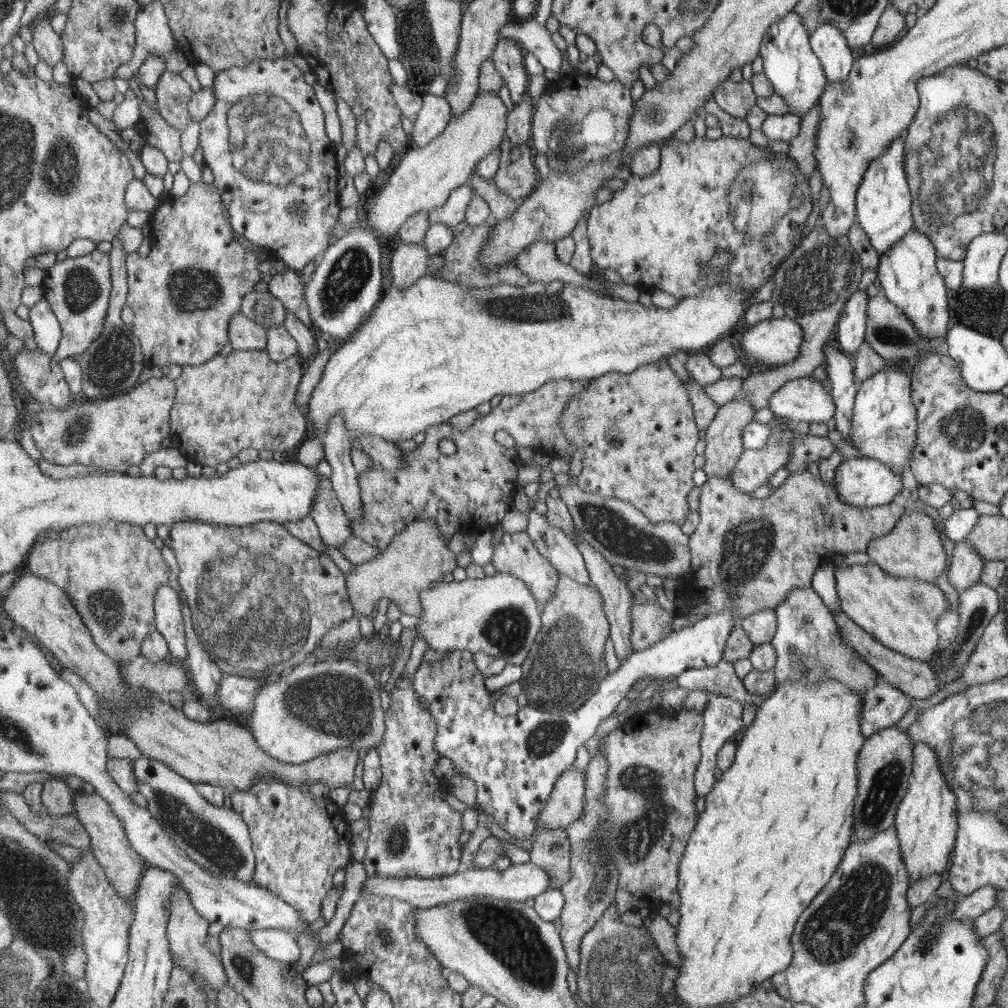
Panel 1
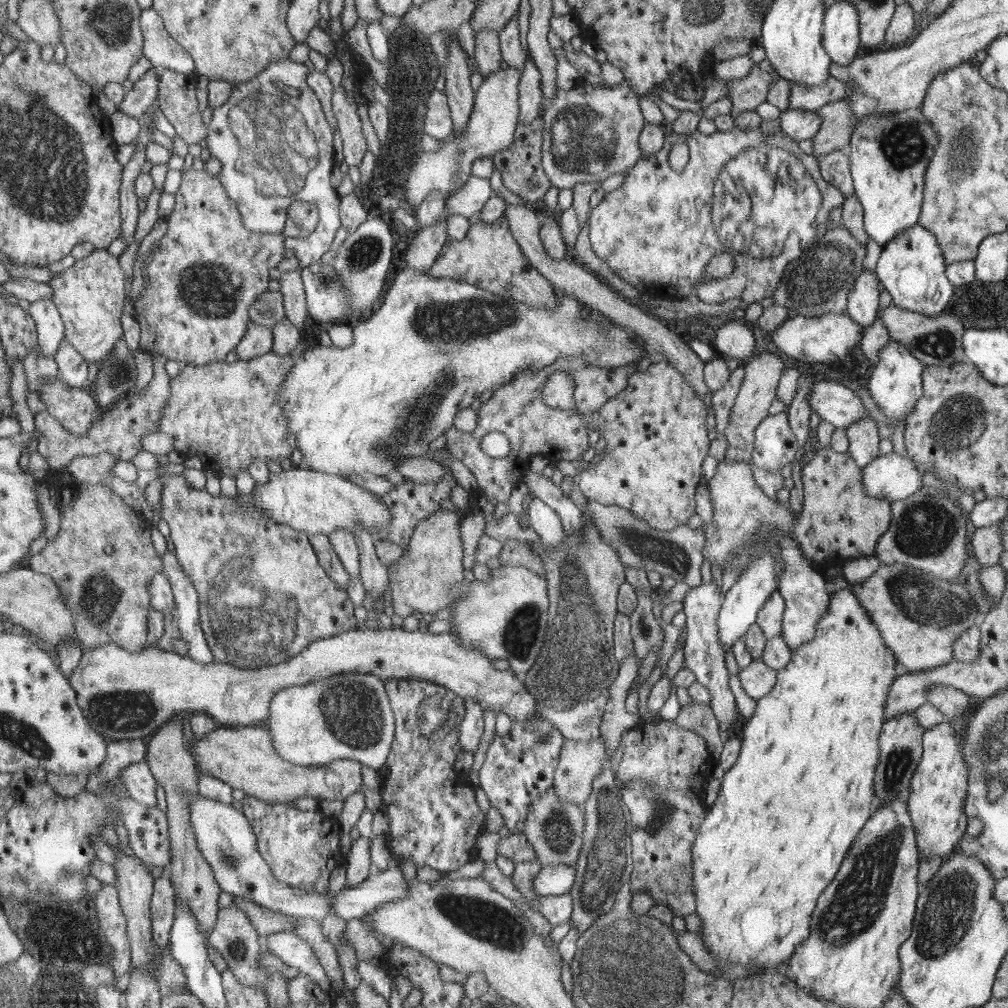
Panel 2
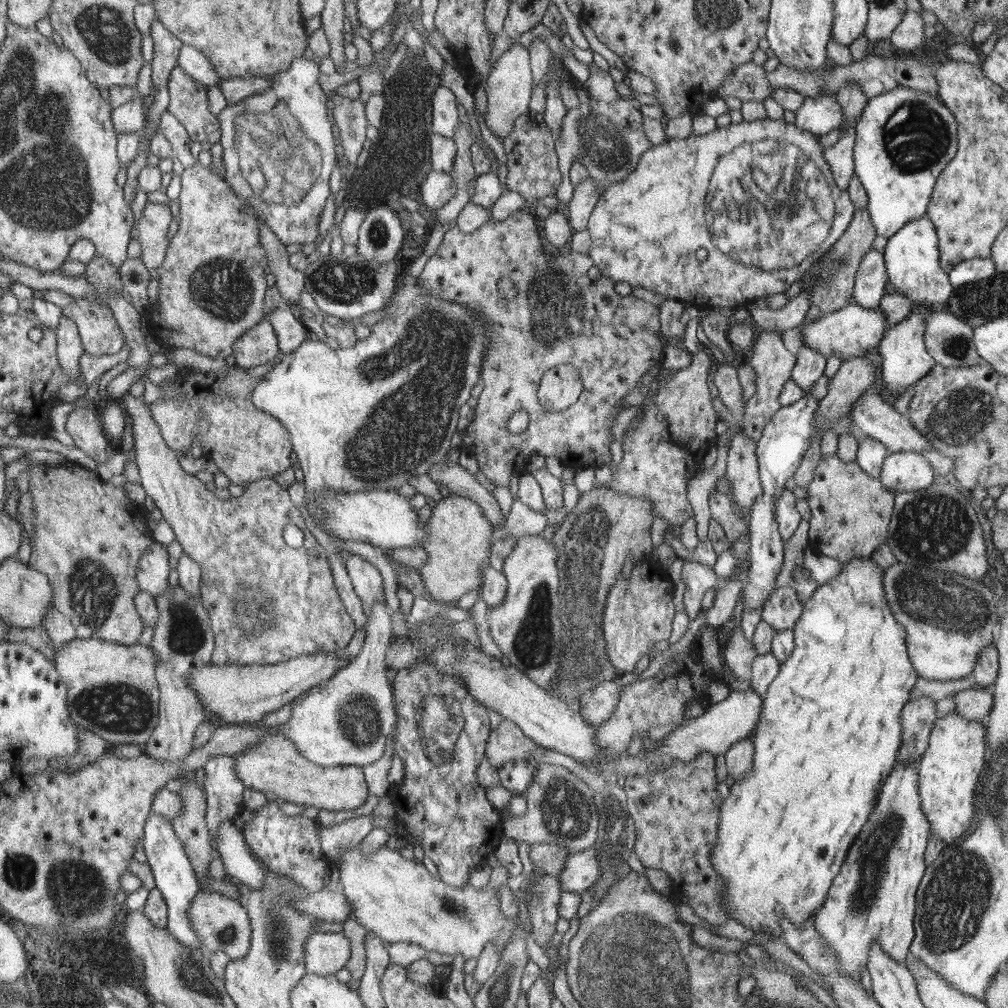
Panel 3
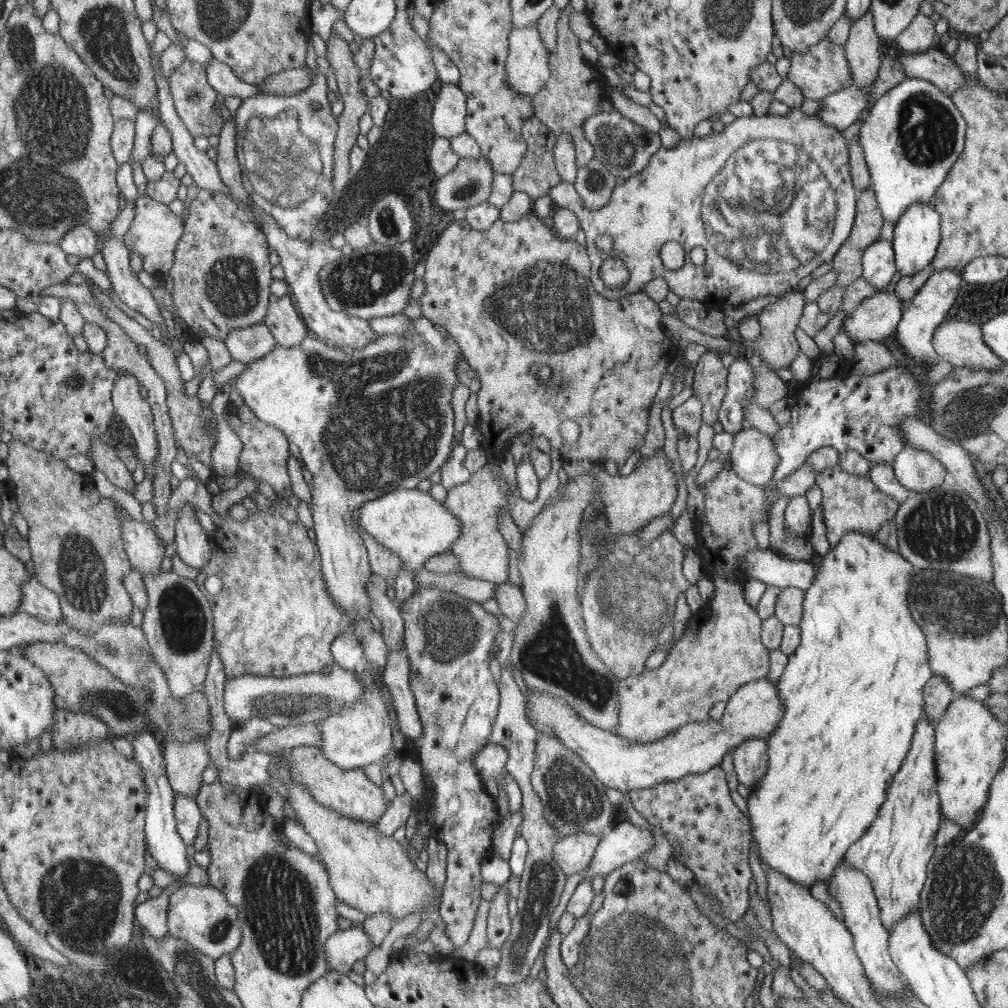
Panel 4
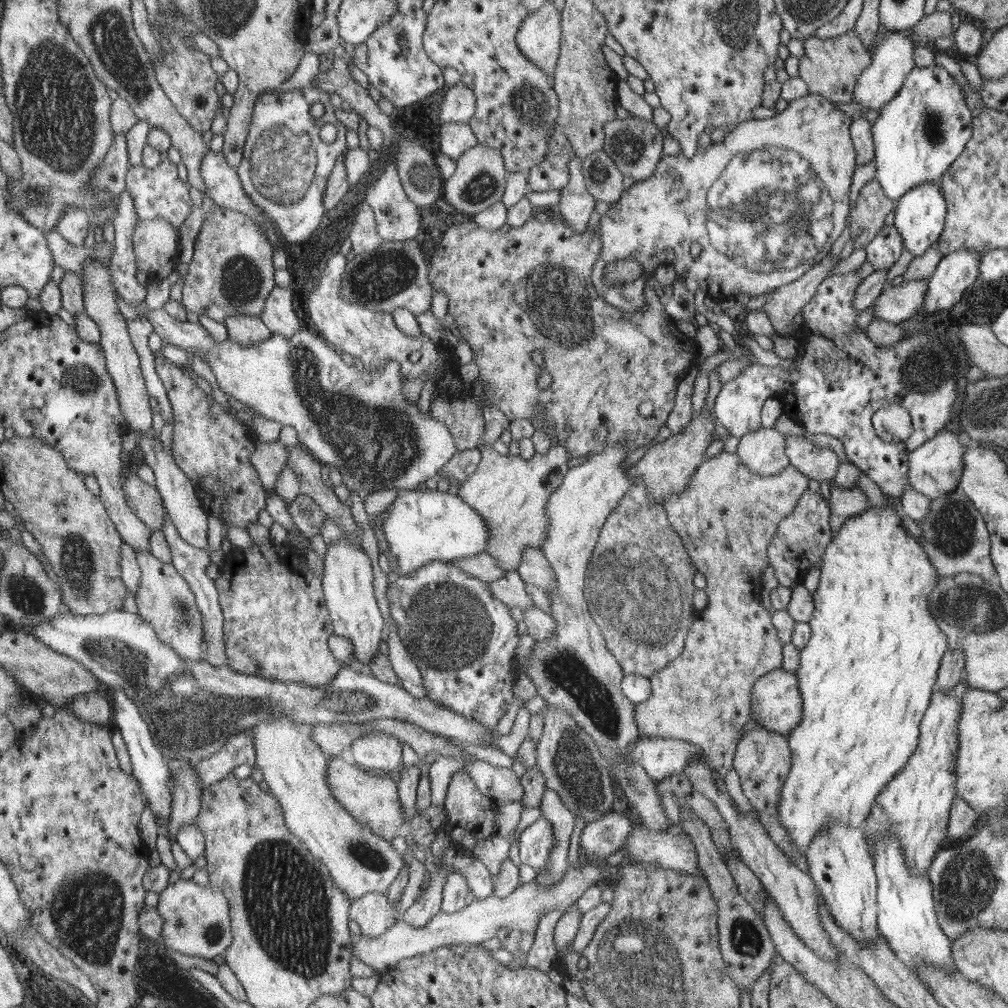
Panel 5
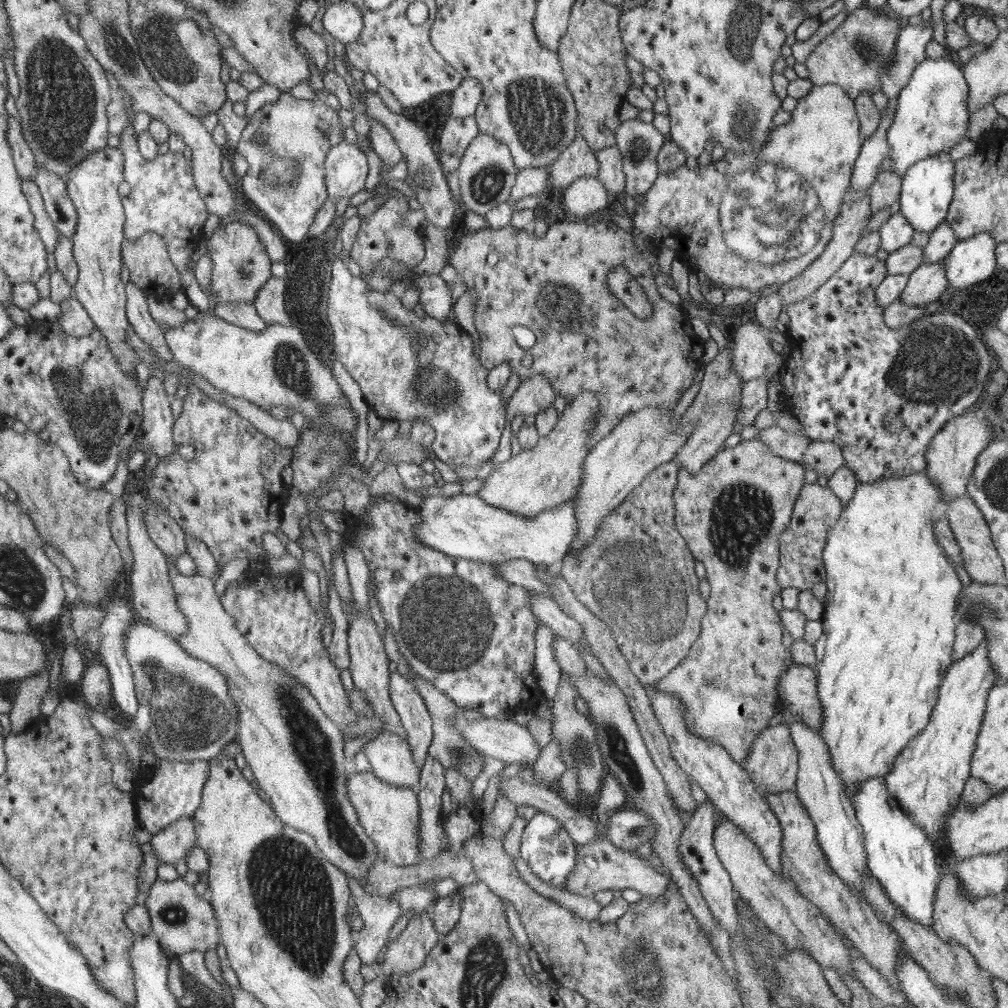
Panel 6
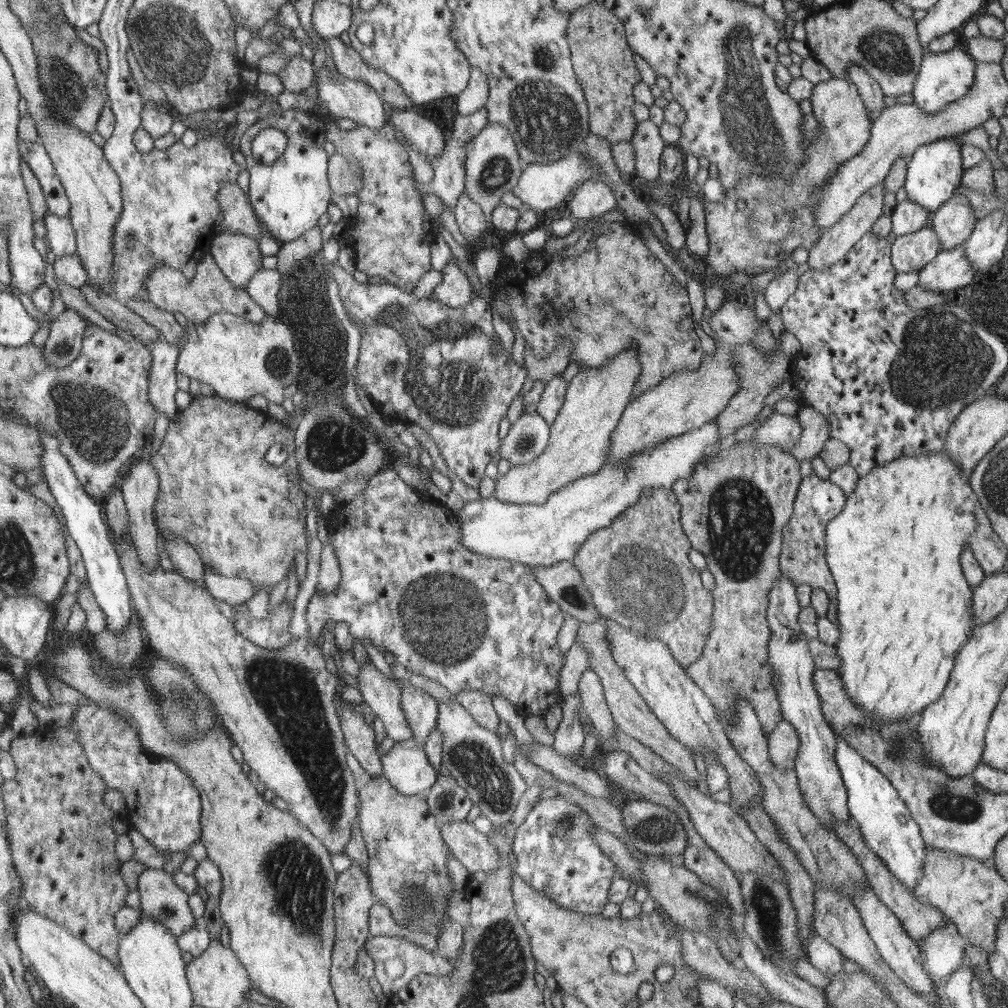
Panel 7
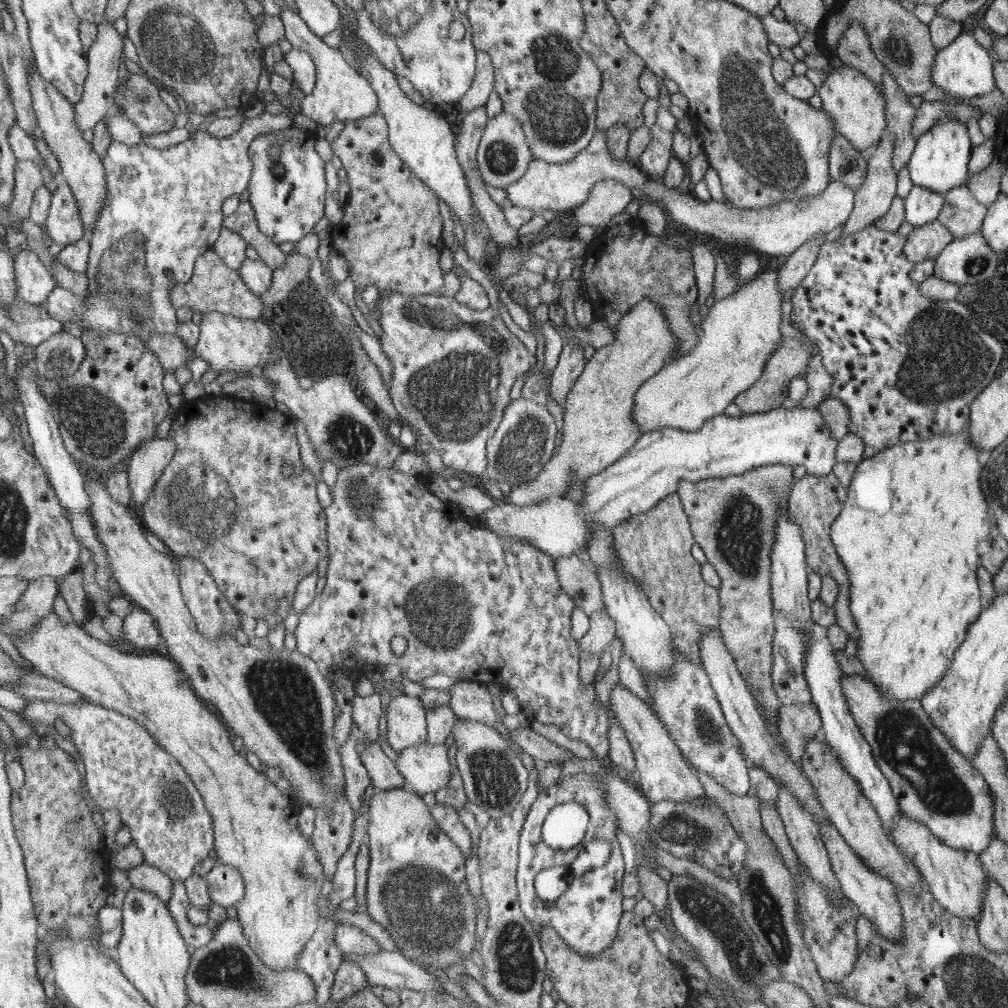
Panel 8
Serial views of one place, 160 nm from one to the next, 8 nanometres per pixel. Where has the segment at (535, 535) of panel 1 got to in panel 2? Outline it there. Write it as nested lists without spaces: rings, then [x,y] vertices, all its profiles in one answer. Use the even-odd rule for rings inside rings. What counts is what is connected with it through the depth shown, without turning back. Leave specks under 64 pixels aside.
[[[539,498],[529,500],[529,527],[540,536],[542,545],[556,546],[566,536],[559,516]]]

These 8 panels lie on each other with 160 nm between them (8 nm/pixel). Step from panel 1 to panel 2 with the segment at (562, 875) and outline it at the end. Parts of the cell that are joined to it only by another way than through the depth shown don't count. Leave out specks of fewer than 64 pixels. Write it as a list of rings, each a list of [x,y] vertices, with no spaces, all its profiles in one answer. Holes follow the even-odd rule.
[[[552,787],[546,796],[532,804],[527,817],[522,834],[536,849],[537,860],[541,866],[557,864],[574,866],[581,853],[582,829],[586,825],[584,809],[570,802],[560,802],[555,788]]]

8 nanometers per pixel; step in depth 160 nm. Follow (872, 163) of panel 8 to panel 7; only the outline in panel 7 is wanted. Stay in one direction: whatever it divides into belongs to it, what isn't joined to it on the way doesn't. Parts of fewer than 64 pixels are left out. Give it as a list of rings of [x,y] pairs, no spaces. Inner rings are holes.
[[[879,182],[869,188],[858,202],[828,230],[824,230],[820,240],[809,250],[807,260],[810,269],[822,270],[839,261],[868,231],[872,230],[874,223],[883,215],[885,184]]]

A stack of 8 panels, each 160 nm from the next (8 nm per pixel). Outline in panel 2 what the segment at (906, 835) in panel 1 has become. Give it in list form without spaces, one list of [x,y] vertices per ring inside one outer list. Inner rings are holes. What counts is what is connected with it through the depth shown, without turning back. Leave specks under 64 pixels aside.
[[[953,723],[937,724],[923,734],[923,754],[910,782],[910,795],[905,800],[914,826],[920,861],[932,857],[946,859],[956,852],[964,837],[967,828],[964,806],[968,793],[968,770],[962,754],[959,734]]]

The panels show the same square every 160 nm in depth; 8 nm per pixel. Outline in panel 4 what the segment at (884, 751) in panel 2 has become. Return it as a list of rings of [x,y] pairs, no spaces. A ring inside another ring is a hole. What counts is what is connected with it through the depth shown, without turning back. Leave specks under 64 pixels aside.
[[[933,675],[923,688],[924,708],[923,714],[931,721],[937,722],[953,701],[956,692],[940,675]]]

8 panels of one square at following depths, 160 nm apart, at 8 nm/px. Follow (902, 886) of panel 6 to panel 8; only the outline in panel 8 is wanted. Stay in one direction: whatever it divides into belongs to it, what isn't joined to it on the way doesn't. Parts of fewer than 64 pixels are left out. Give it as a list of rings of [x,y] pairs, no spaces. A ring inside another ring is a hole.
[[[812,620],[812,623],[807,626],[807,630],[811,632],[811,637],[805,650],[807,653],[804,659],[804,676],[811,692],[811,700],[814,704],[817,704],[820,719],[822,719],[821,735],[832,745],[844,772],[856,779],[858,786],[860,786],[860,792],[870,800],[870,804],[874,806],[874,810],[879,814],[878,818],[882,822],[882,828],[886,830],[888,838],[894,842],[894,837],[892,837],[894,820],[902,815],[898,807],[898,799],[892,793],[889,780],[882,775],[880,768],[876,765],[872,756],[872,747],[866,742],[850,712],[841,685],[844,672],[837,661],[837,652],[830,644],[827,627]]]

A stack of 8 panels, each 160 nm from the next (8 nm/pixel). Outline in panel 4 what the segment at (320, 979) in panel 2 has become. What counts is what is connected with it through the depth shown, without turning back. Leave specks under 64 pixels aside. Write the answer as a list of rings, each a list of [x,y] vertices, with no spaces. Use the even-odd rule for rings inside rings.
[[[352,926],[342,932],[335,932],[329,936],[325,944],[329,968],[339,973],[349,974],[354,962],[364,960],[372,948],[371,938],[362,926]]]

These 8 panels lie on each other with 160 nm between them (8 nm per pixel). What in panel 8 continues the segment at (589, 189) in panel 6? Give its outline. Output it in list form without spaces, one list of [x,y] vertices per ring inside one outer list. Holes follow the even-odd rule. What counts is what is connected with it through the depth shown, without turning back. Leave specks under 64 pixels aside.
[[[606,179],[594,184],[589,198],[573,210],[578,224],[605,228],[632,199],[632,193],[626,185]]]

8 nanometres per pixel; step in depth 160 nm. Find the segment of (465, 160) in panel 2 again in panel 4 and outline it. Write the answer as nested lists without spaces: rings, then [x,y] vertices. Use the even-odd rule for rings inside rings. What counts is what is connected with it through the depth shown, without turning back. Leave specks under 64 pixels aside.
[[[538,22],[526,28],[514,28],[510,36],[510,54],[506,60],[508,88],[532,99],[550,77],[552,69],[549,59],[550,52],[543,43]]]

